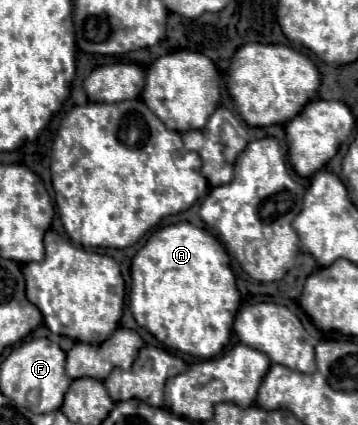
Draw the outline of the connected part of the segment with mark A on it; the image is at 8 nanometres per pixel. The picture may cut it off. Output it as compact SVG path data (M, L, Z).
M178 222L158 232L132 260L132 286L130 286L130 310L138 326L146 328L170 350L180 350L198 358L214 358L230 340L232 320L240 306L240 292L236 288L234 274L230 270L230 258L222 242L208 230L190 222Z

